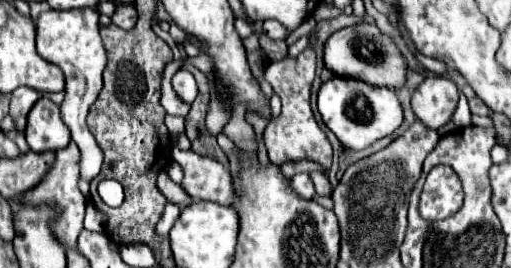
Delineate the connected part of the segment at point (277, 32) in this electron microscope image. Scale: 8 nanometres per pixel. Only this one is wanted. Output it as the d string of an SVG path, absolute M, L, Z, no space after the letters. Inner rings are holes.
M265 20L263 22L263 34L273 38L273 40L285 40L289 36L289 30L277 20Z

